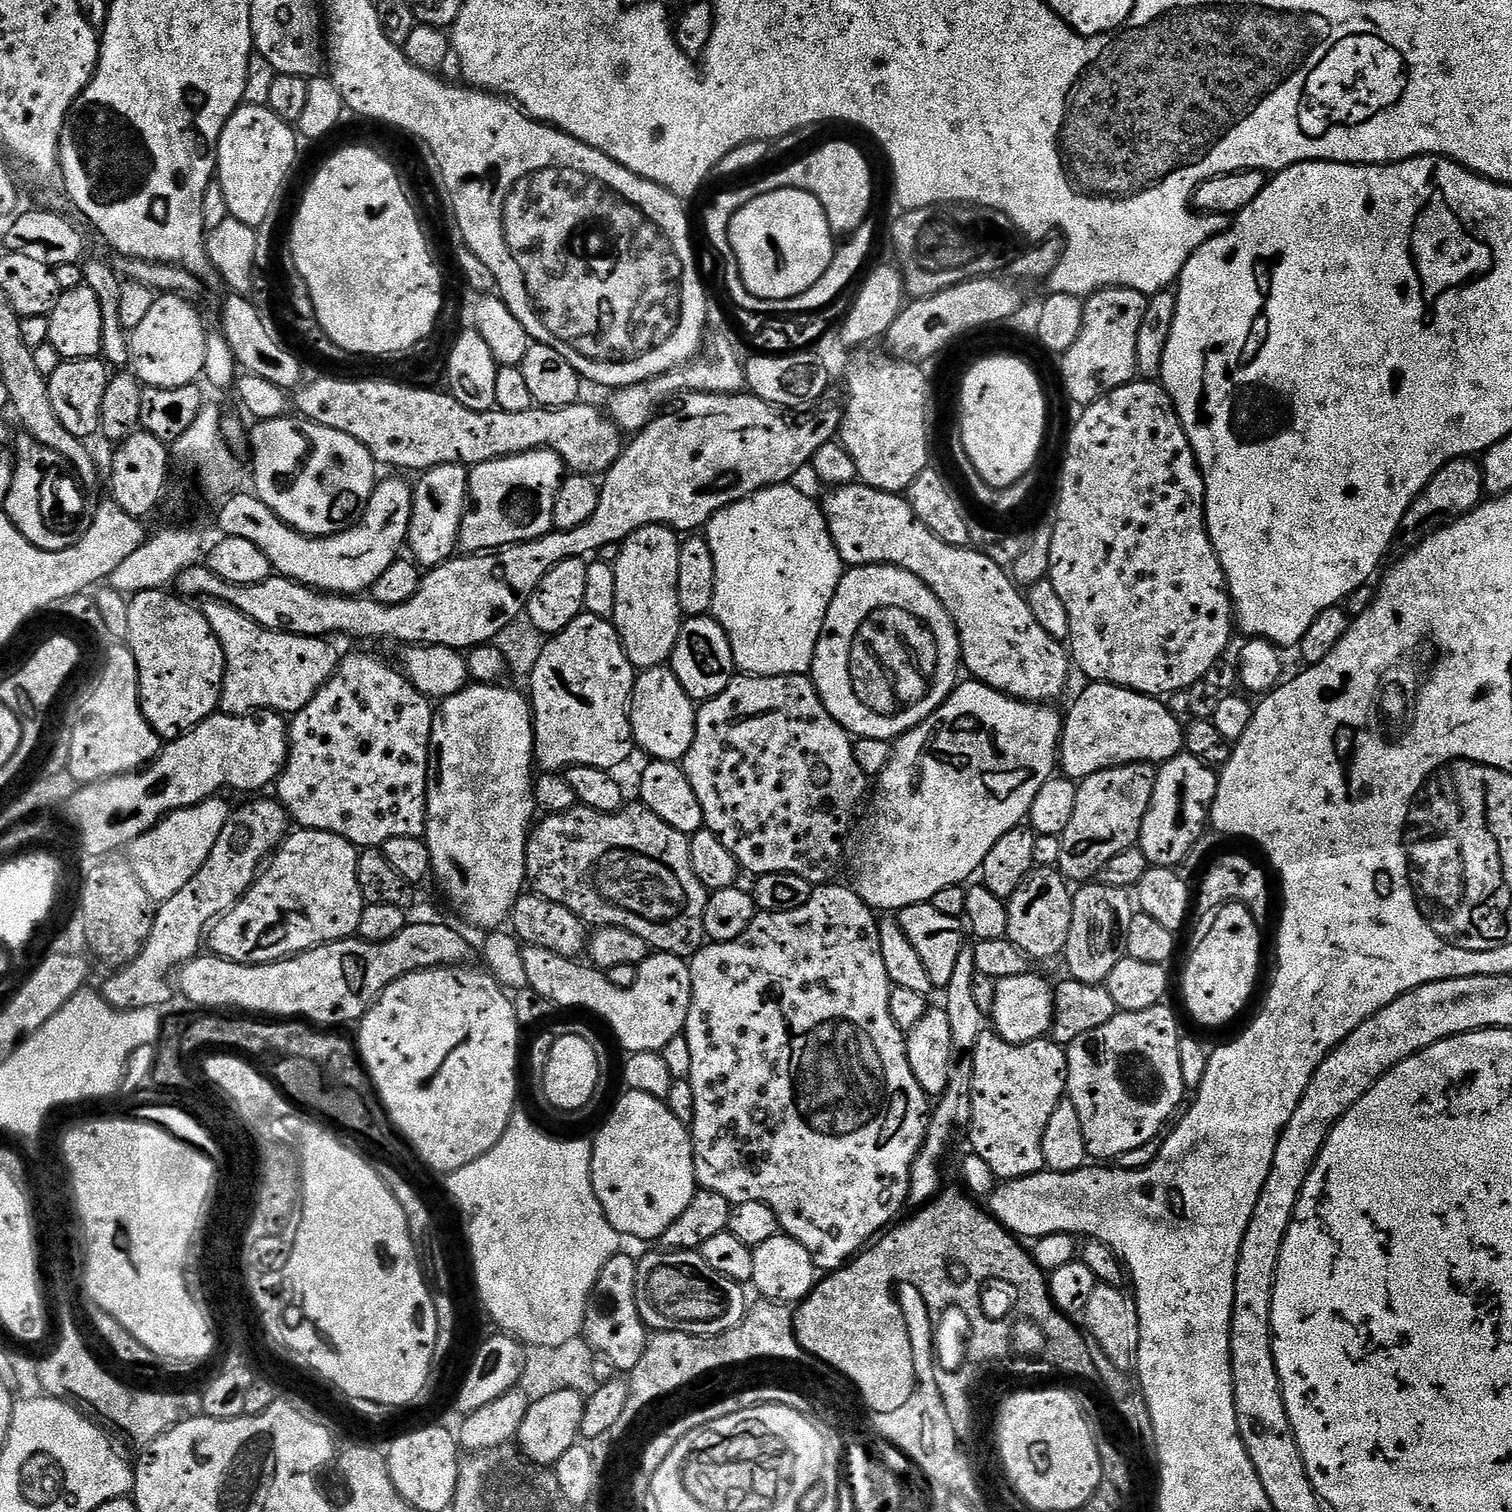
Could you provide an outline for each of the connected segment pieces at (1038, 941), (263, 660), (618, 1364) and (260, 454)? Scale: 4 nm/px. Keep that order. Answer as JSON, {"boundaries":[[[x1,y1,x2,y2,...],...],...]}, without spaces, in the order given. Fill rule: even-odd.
{"boundaries":[[[1040,866,1028,873,1028,877,1018,886,1016,893,1008,897,1008,934,1006,939,1018,946,1029,961,1052,960,1061,955,1066,946,1066,938,1070,938,1070,918,1072,917,1073,889,1069,881,1055,867]],[[204,600,202,611,224,651,221,713,243,716,259,709,272,709,281,714,301,712,336,673,338,655,327,639,319,636,297,638,290,632,271,632,220,600]],[[624,1250,617,1252,602,1268,595,1293,588,1306,582,1333,583,1340,592,1348,595,1355,601,1361,604,1359,606,1363,613,1364,620,1374,631,1374,634,1366,638,1366,642,1354,646,1354,650,1335,650,1329,645,1324,636,1301,638,1260,635,1255,627,1256,626,1252]],[[291,415,282,416,278,420,262,420,255,425,256,429,251,429,250,444,252,440,252,480,256,483,254,487,255,495,260,497,262,502,266,502,268,509,274,514,278,514,278,518,283,524,293,528,296,532,302,533,303,536,333,536,339,532,345,532,346,529,352,528,364,517,366,506,370,502,372,492,376,489,378,483,378,465,374,457,370,454,370,450,366,450,366,446,362,446,362,442,358,442,354,438,350,438,350,434,346,434,342,430,330,430,330,426,322,426,316,424,313,420,305,420,303,418,295,418,292,420]]]}

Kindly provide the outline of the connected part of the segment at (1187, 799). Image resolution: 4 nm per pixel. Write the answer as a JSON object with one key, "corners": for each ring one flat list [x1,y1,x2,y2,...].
{"corners":[[1189,754,1175,756,1173,760,1159,765,1154,794,1150,798,1150,806,1146,810,1146,818,1142,818,1142,830,1138,841,1138,847,1142,850,1142,854,1146,854,1151,867,1176,868,1187,858,1191,848,1198,842,1199,836,1209,827,1212,803,1216,797,1217,779,1217,773,1211,767,1200,758]]}

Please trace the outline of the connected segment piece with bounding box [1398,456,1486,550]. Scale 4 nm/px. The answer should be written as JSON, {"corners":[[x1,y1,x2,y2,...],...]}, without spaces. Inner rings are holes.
{"corners":[[1459,456,1457,460,1446,462,1446,466,1442,466,1442,470,1434,474,1434,478,1430,478,1430,482,1410,506,1410,510,1406,510,1400,523,1399,543,1404,543,1405,549,1408,550,1419,546,1433,532,1439,532,1447,524,1452,524,1466,513,1473,512,1485,496,1484,469,1479,459]]}

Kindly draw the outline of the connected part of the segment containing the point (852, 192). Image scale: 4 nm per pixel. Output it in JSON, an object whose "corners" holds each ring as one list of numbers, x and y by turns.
{"corners":[[832,140,805,156,800,156,789,168,780,168,776,172,777,181,787,182,791,187,814,194,830,222,833,233,851,234,857,232,869,219,868,211,872,208,872,168,864,157,864,152,856,144,848,140]]}

